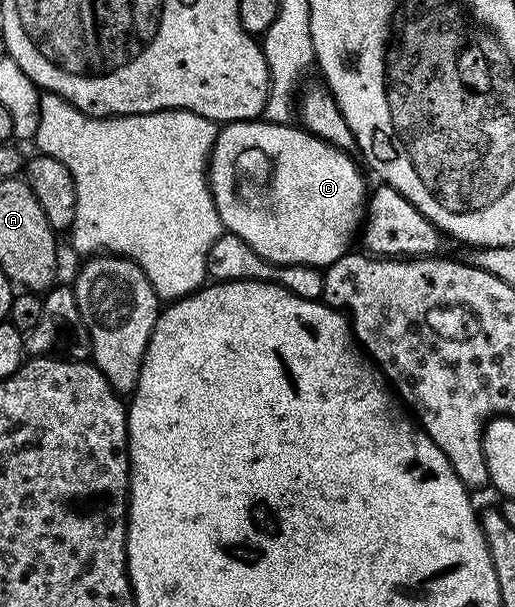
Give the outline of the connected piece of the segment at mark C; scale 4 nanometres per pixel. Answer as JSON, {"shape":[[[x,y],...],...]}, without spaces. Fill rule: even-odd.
{"shape":[[[253,119],[225,124],[216,134],[207,172],[221,226],[238,235],[259,257],[276,265],[332,265],[349,252],[348,244],[355,233],[357,236],[366,208],[361,166],[348,157],[351,156],[345,150],[336,149],[292,123],[275,125],[272,121]]]}

